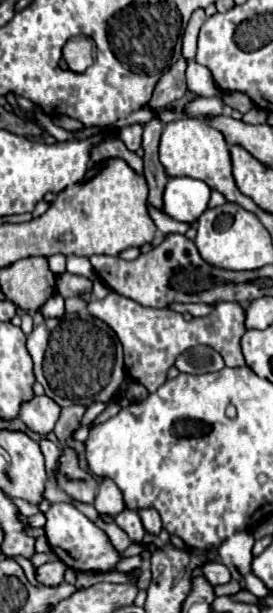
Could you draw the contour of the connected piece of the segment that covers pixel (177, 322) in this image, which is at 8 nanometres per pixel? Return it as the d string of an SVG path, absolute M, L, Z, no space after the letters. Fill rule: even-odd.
M110 292L102 300L92 300L88 304L88 312L100 318L102 322L106 322L116 332L118 340L124 346L124 362L126 362L128 376L134 382L140 382L142 386L146 386L148 392L156 392L168 380L168 370L174 366L176 358L188 348L198 344L216 348L224 356L226 366L246 364L242 348L240 348L240 338L246 332L244 310L238 304L216 304L216 310L210 316L186 320L182 314L174 310L146 308L126 296Z

